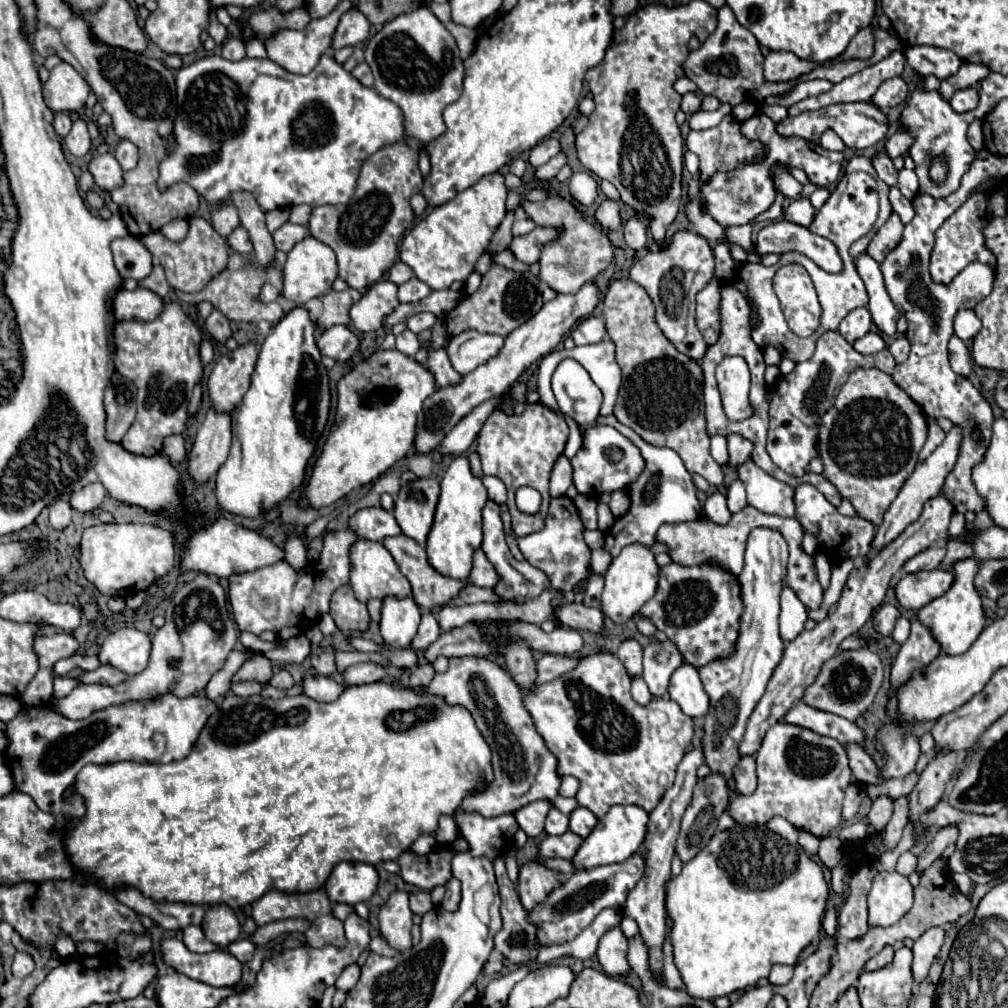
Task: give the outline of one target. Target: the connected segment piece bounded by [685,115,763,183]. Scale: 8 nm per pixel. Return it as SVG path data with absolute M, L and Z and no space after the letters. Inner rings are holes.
M723 117L719 125L715 125L713 129L705 129L705 131L689 131L687 135L687 149L693 151L699 157L699 169L701 169L701 179L703 183L715 173L715 171L727 171L733 169L737 165L741 165L743 161L751 161L751 159L759 159L763 157L763 145L761 143L753 143L749 139L743 139L739 133L739 121L729 117Z

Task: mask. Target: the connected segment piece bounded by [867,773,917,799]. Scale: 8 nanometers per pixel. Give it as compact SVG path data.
M911 773L905 779L887 779L883 785L873 785L873 787L869 785L867 787L867 795L871 799L875 799L877 795L887 795L891 799L897 799L897 797L909 795L911 789L915 787L915 783L917 783L917 775Z

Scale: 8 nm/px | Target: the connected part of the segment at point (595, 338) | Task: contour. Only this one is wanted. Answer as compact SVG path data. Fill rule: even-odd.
M589 315L577 323L577 327L571 331L571 337L575 345L589 345L589 343L599 343L607 335L605 323L601 317Z

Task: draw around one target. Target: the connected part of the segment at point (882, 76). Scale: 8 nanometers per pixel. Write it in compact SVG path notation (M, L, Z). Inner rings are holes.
M899 49L899 51L895 51L895 55L889 55L887 59L881 59L879 63L843 79L831 91L827 91L819 97L803 99L803 101L791 105L787 111L791 117L795 117L803 111L823 109L823 107L829 107L833 103L869 101L871 95L877 91L877 87L891 77L899 77L903 73L903 67L905 67L905 51Z

